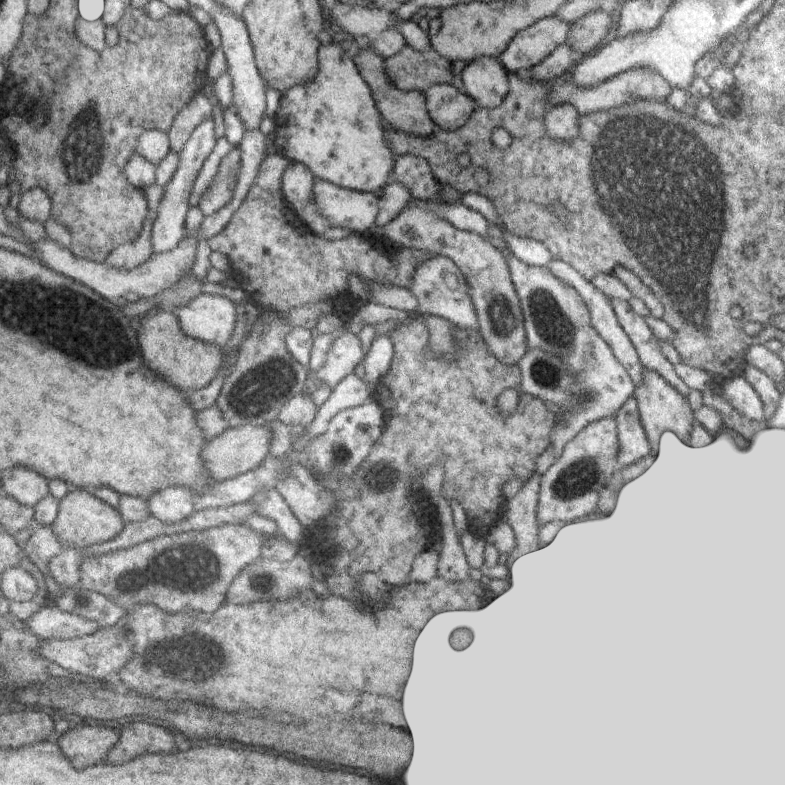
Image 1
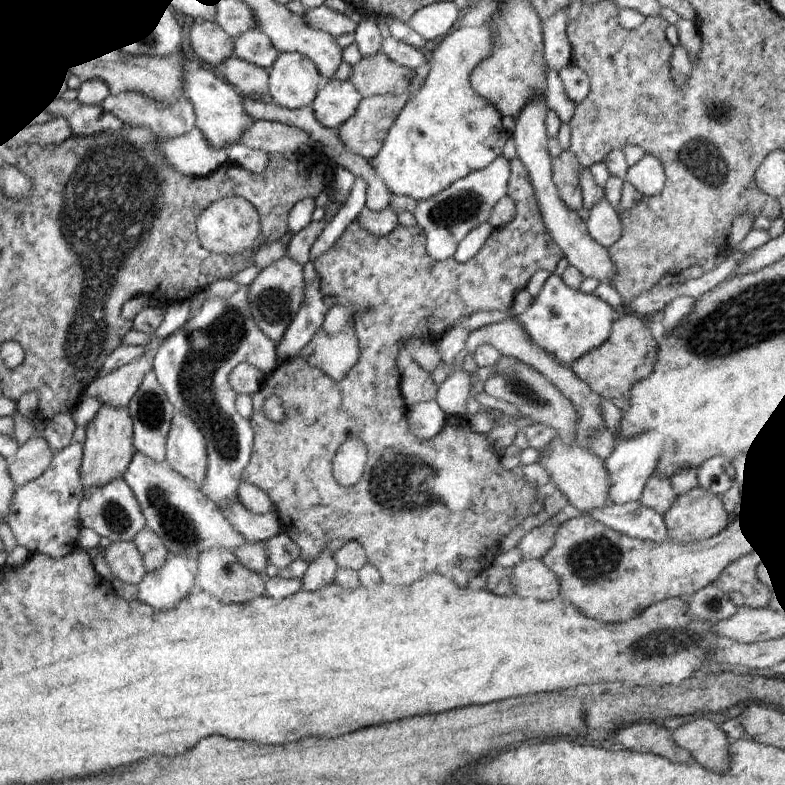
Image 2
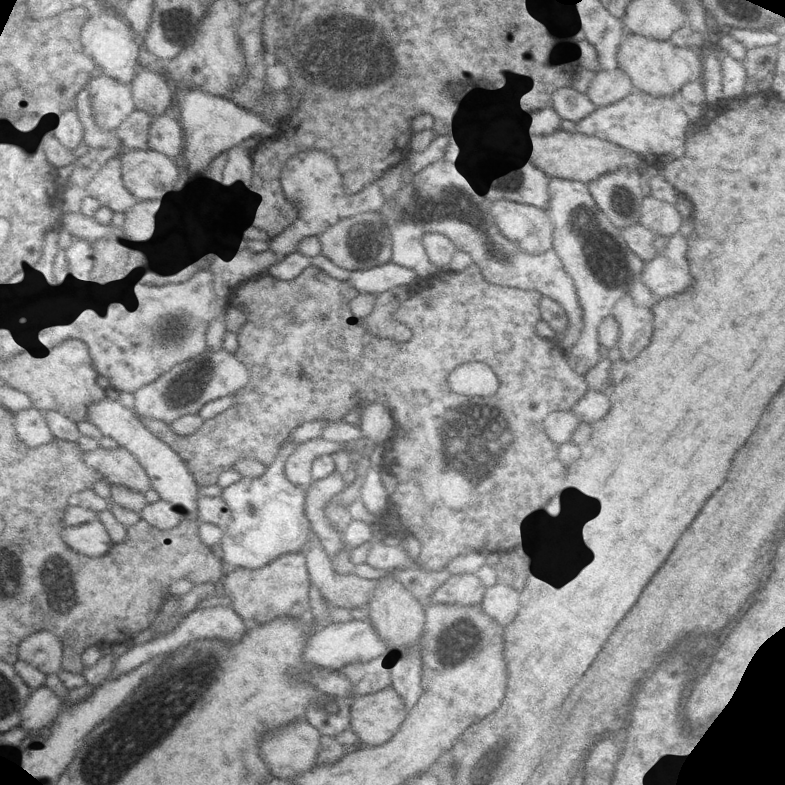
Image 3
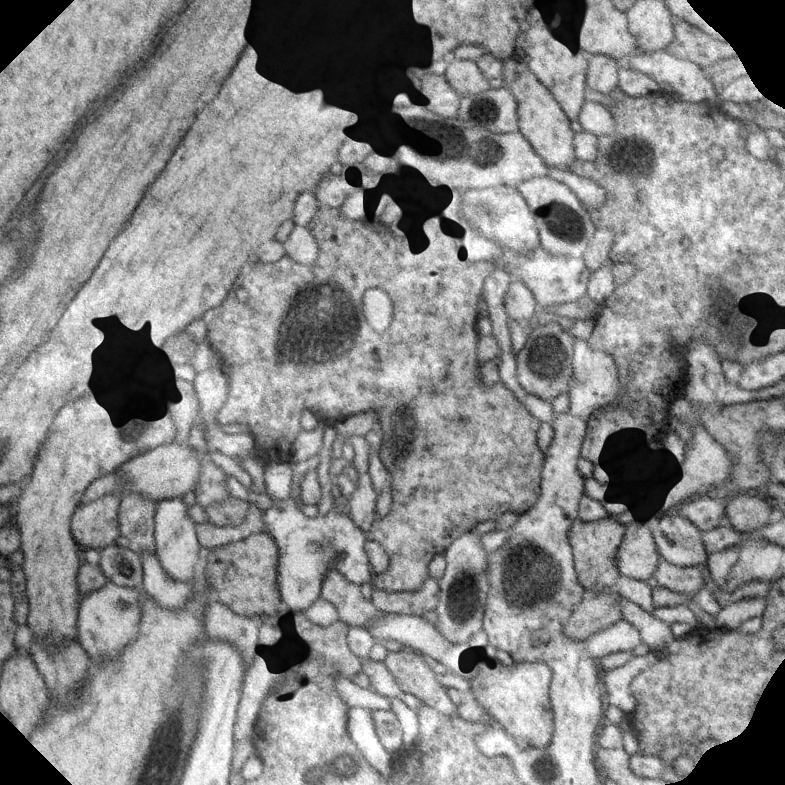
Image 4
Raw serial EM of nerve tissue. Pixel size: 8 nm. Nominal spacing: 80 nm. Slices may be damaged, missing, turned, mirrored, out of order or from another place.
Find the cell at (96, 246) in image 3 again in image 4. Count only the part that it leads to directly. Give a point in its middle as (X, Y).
(594, 611)

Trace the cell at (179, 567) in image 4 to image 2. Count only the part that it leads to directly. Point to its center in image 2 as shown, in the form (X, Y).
(629, 468)

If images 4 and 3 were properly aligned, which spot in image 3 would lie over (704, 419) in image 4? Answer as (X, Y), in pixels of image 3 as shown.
(257, 111)

